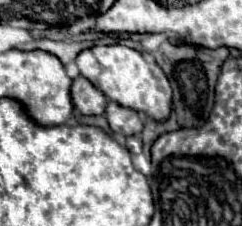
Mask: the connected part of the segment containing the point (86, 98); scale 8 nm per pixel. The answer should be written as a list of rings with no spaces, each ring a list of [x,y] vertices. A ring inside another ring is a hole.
[[[81,75],[73,81],[71,95],[73,95],[75,109],[83,115],[101,115],[107,107],[107,99],[103,91],[99,91],[91,81],[87,81]]]

